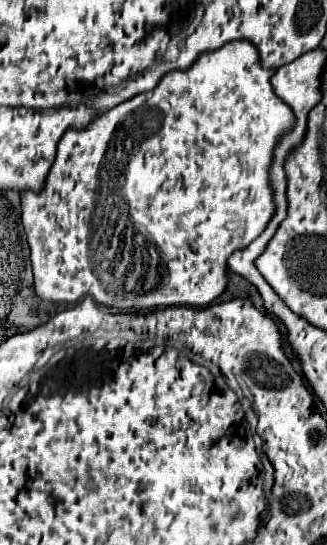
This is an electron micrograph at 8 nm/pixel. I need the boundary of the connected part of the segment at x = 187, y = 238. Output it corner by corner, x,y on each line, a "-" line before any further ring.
233,41
217,51
203,53
193,67
187,71
167,73
153,91
139,93
133,99
105,111
85,129
69,129
57,147
57,159
49,171
45,187
41,193
25,191
21,195
23,207
23,229
27,233
27,243
31,247
31,265
35,275
35,291
41,299
75,303
83,295
93,297
97,303
115,307
119,311
147,311
151,307
171,307
171,305
191,305
205,307
217,299
227,285
227,255
237,249
247,247
259,233
267,227
275,213
273,195
269,189
269,163
273,157
273,147
285,131
295,123
293,111
273,93
271,79
273,71
259,65
259,53
249,41

